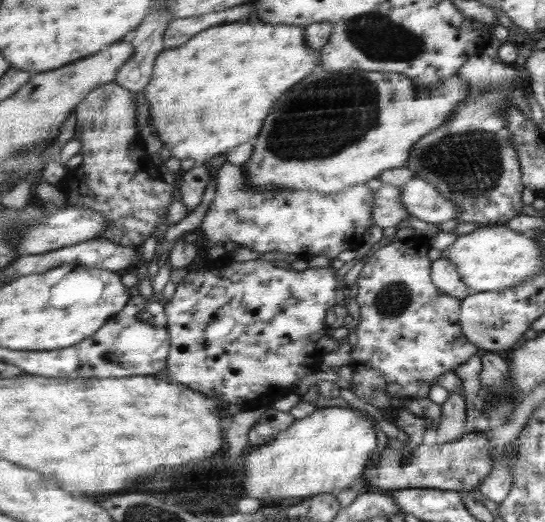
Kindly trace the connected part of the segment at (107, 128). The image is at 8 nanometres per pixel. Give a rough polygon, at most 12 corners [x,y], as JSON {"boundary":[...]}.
{"boundary":[[110,82],[78,106],[60,181],[98,238],[142,246],[181,199],[144,150],[145,104]]}

